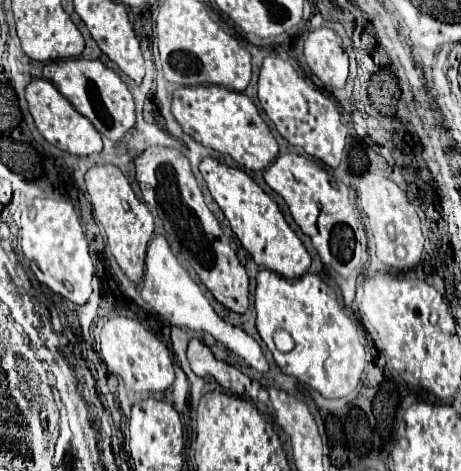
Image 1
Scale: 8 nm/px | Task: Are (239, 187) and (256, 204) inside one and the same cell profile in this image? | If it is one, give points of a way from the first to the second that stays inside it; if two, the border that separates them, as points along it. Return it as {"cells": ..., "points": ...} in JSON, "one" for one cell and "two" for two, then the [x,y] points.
{"cells":"one","points":[[241,209]]}

